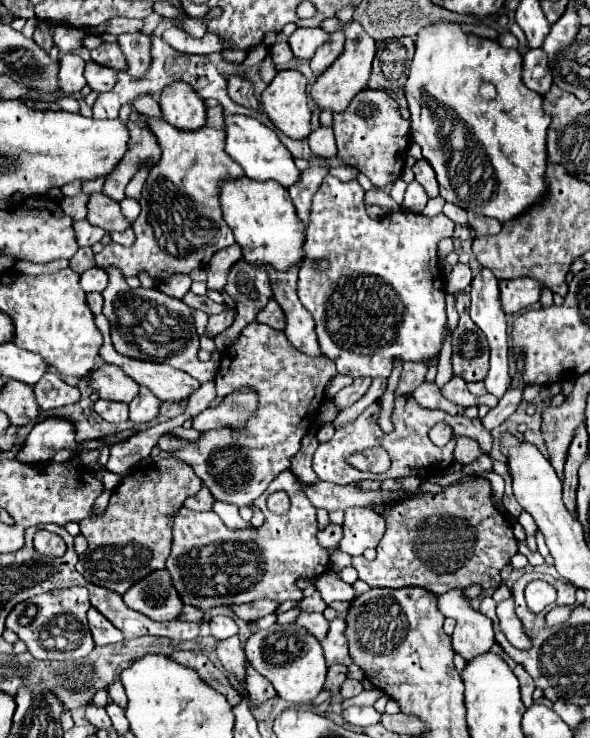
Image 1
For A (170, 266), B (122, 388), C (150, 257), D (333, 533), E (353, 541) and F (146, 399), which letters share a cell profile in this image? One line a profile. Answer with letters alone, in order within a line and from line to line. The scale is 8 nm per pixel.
A C
B
D
E
F

